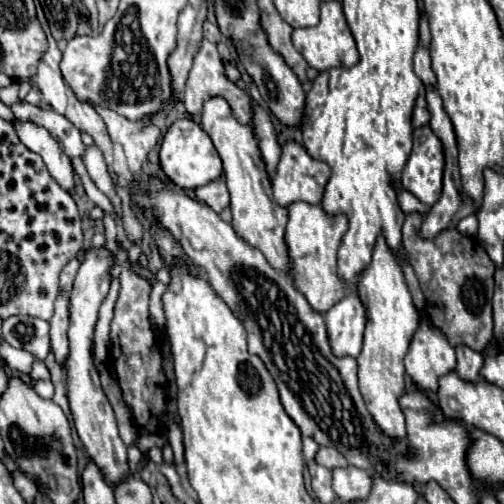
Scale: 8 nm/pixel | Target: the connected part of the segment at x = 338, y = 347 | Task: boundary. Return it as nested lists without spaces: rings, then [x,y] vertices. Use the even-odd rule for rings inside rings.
[[[348,293],[326,315],[326,327],[332,351],[338,357],[358,357],[362,349],[362,335],[366,327],[366,311],[358,293]]]

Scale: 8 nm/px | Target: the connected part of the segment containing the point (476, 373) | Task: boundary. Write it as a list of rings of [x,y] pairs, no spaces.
[[[456,345],[456,373],[466,381],[480,379],[480,367],[484,363],[484,355],[470,349],[468,345]]]

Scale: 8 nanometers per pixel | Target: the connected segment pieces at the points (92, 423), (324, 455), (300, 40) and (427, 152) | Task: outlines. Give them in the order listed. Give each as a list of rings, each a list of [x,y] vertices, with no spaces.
[[[104,247],[86,251],[86,261],[80,265],[78,275],[74,279],[74,287],[70,291],[70,327],[68,327],[68,359],[64,363],[66,367],[66,385],[68,385],[68,401],[74,417],[76,431],[90,455],[90,459],[102,469],[104,477],[114,485],[122,481],[128,473],[128,459],[126,459],[126,445],[122,443],[114,411],[100,387],[94,387],[94,381],[90,377],[92,369],[92,337],[94,337],[94,325],[98,319],[98,309],[108,295],[110,287],[110,267],[112,259]]]
[[[320,447],[320,451],[316,453],[316,463],[320,463],[322,467],[328,467],[330,471],[336,469],[336,467],[348,465],[344,455],[340,455],[336,449],[330,449],[330,447]]]
[[[324,1],[320,5],[318,25],[306,27],[306,29],[294,29],[292,43],[304,55],[308,65],[314,67],[316,71],[326,71],[332,67],[352,67],[358,61],[358,49],[356,49],[354,37],[346,25],[346,19],[342,13],[342,3],[338,3],[338,1]]]
[[[430,125],[414,129],[414,149],[402,169],[402,185],[422,203],[434,205],[442,193],[444,147]]]

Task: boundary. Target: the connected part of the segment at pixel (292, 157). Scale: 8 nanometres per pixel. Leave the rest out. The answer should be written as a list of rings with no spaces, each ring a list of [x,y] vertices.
[[[288,141],[286,145],[282,145],[282,155],[276,167],[276,173],[272,177],[272,187],[274,187],[274,199],[278,205],[288,207],[294,201],[306,201],[306,203],[320,203],[324,187],[330,179],[330,167],[324,161],[314,159],[312,155],[308,155],[308,151],[296,143],[296,141]]]

